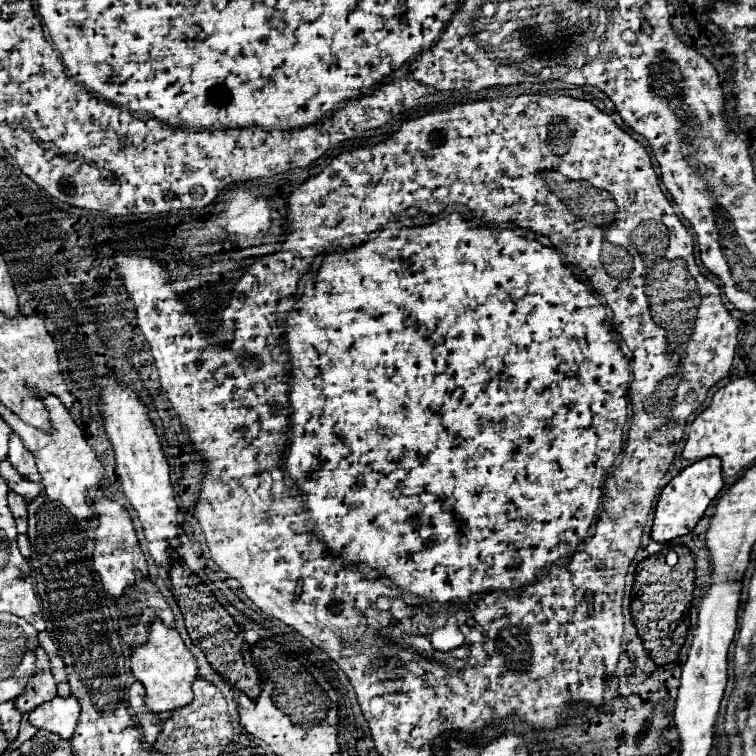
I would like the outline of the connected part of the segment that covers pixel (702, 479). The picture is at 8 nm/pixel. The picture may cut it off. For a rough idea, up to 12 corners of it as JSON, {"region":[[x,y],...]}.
{"region":[[715,456],[663,488],[651,538],[689,534],[723,488]]}

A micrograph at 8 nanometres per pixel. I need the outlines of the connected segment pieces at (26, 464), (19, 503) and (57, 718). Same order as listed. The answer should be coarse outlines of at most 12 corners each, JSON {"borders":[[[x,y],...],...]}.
{"borders":[[[11,436],[9,462],[27,480],[41,482],[35,456]],[[9,496],[9,508],[19,534],[27,532],[27,500]],[[55,696],[29,714],[41,730],[71,740],[79,720],[73,696]]]}

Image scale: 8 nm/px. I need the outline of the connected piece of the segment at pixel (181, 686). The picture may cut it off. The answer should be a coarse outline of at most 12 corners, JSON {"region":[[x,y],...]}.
{"region":[[159,618],[131,672],[155,714],[193,700],[197,662]]}

